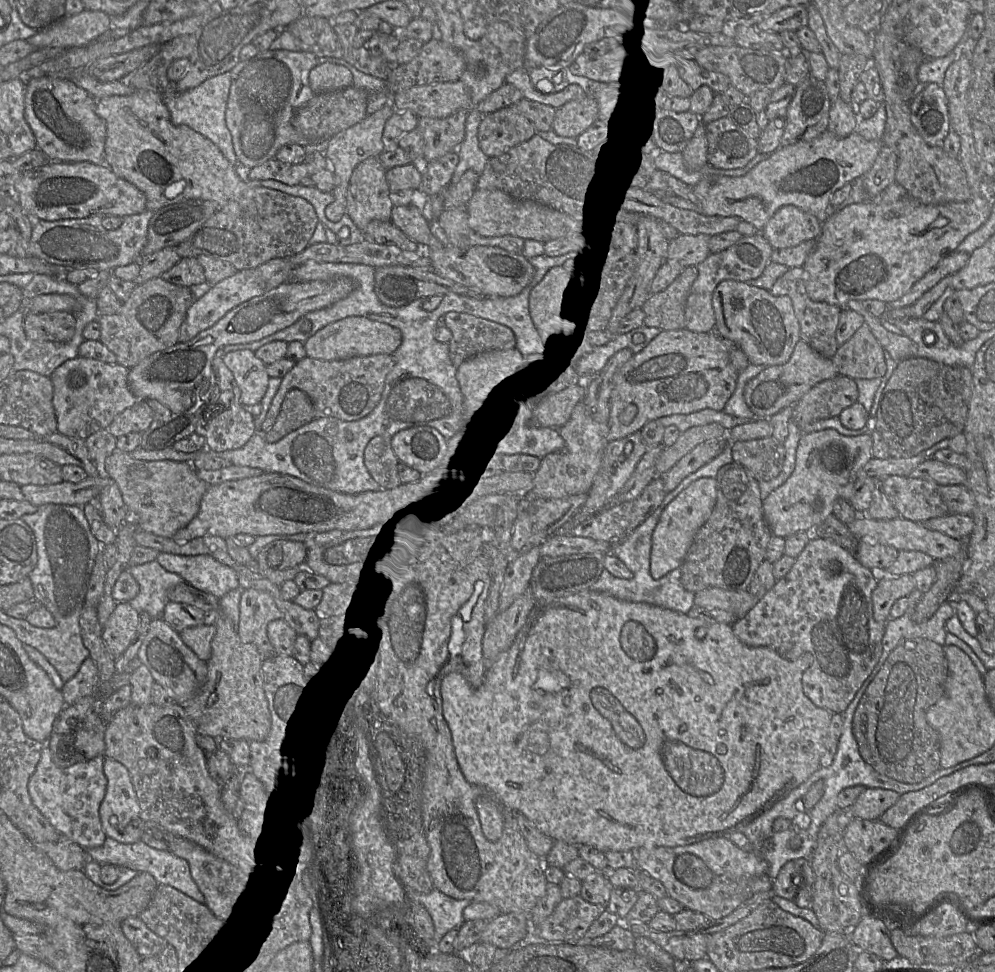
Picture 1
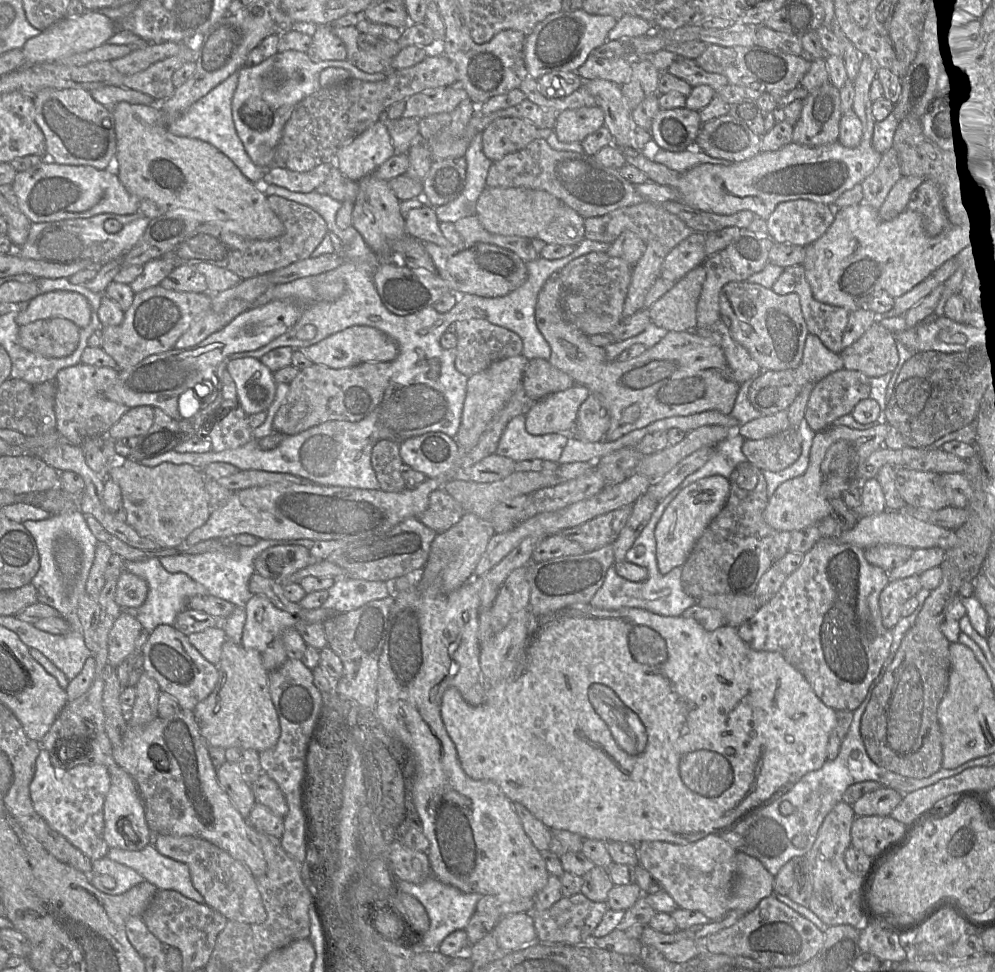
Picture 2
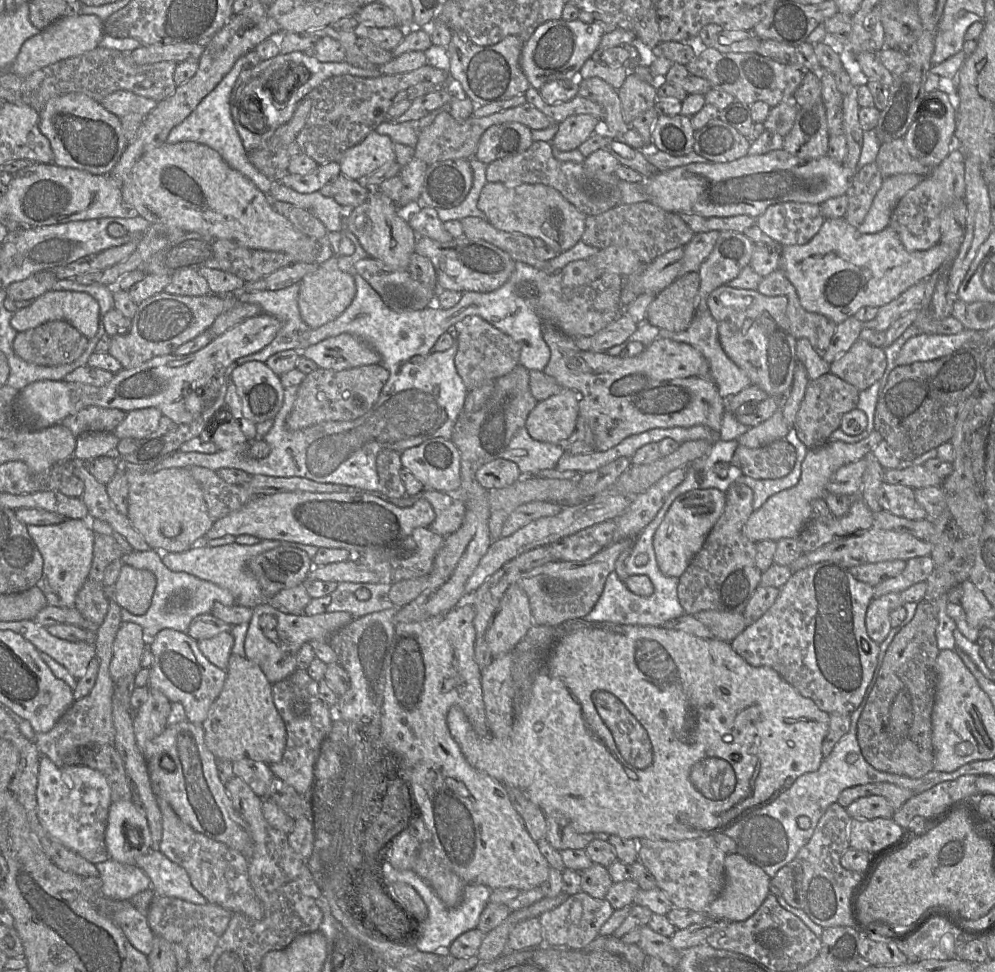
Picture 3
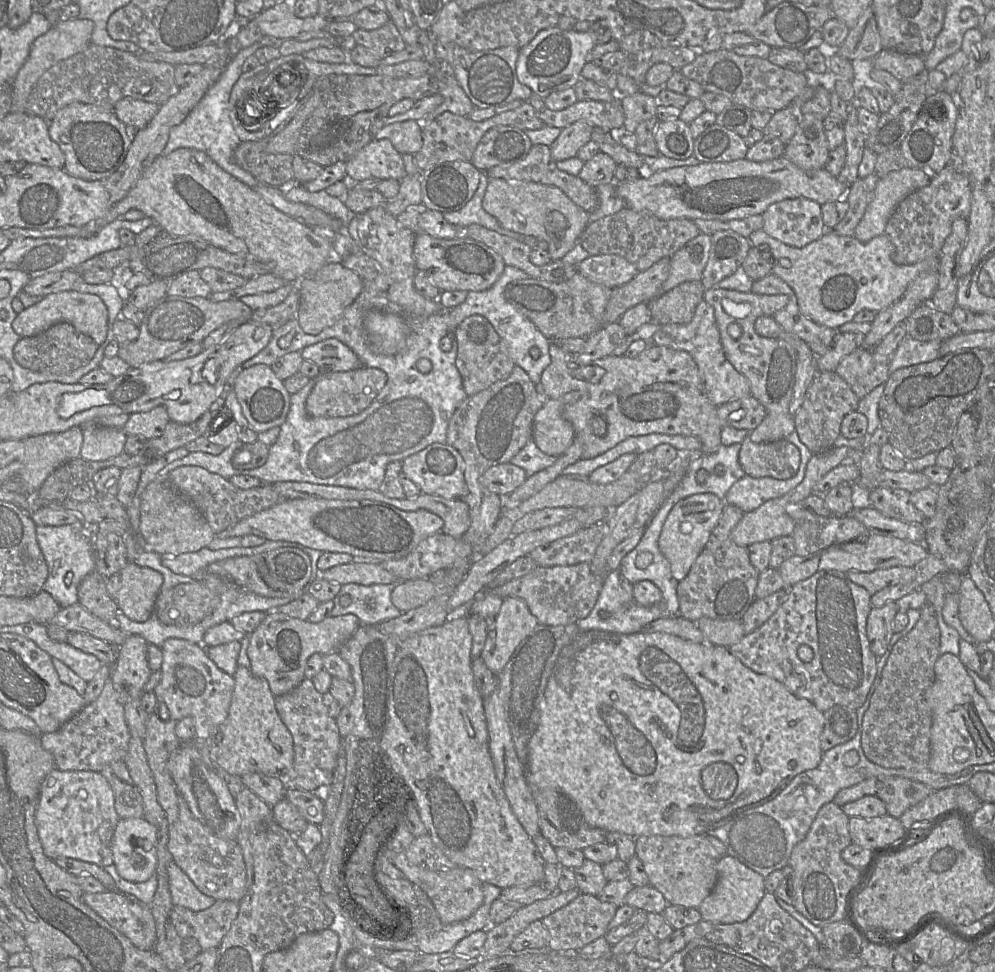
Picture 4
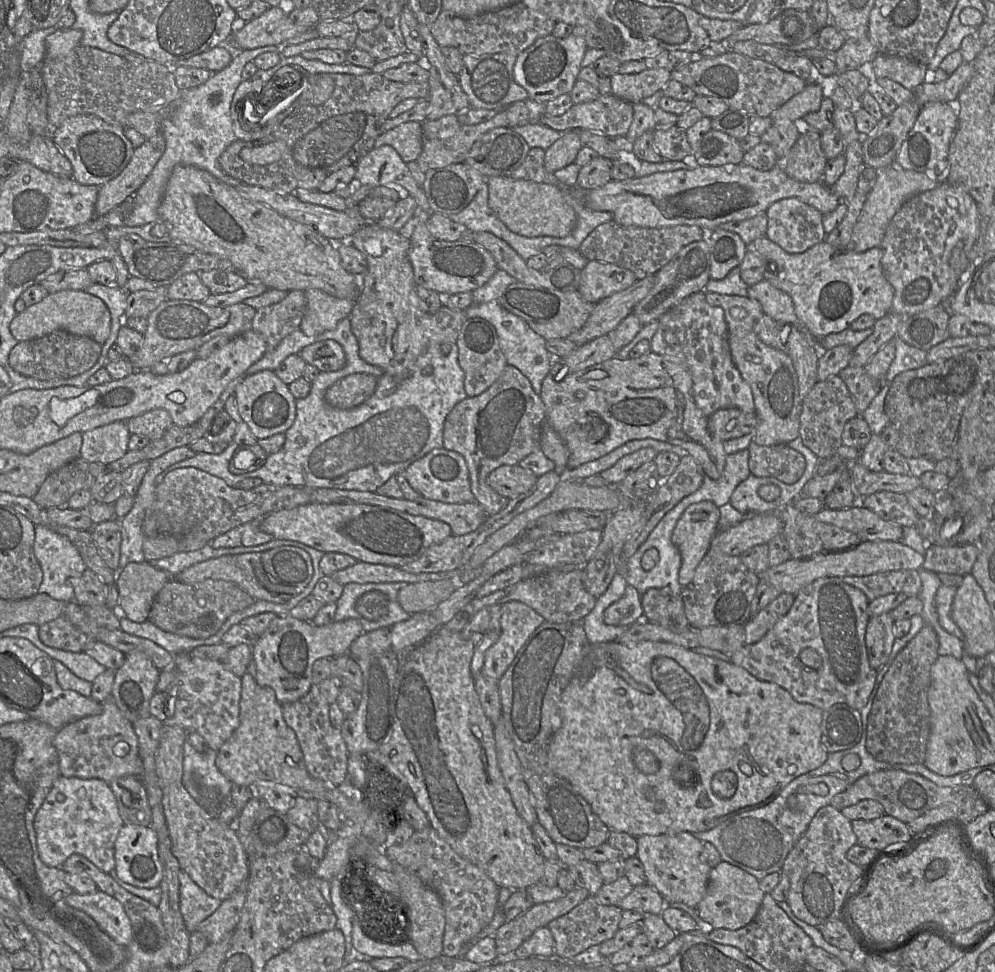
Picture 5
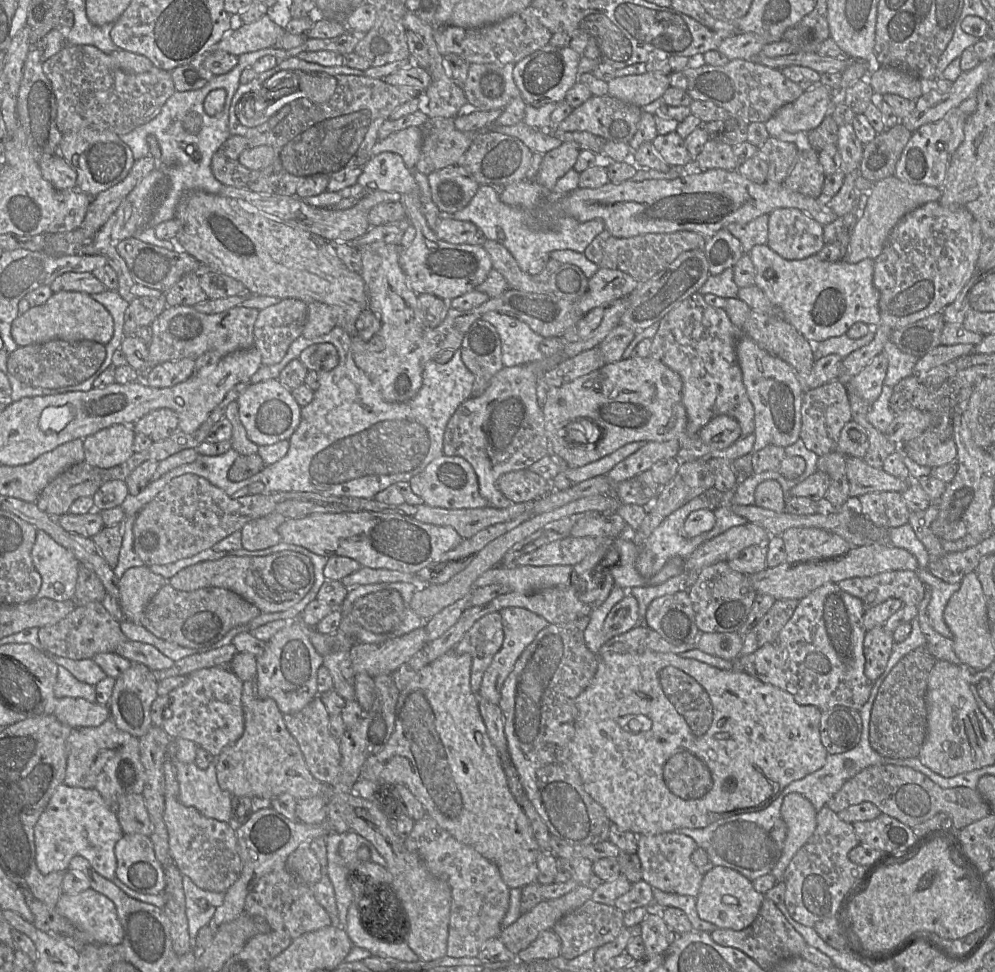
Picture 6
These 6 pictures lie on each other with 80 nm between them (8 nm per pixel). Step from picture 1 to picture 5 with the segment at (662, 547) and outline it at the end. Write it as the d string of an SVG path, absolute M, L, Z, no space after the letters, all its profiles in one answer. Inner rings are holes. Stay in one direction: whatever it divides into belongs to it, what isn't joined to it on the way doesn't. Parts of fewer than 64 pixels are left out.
M711 501L694 503L683 512L673 530L671 540L681 555L678 580L682 587L689 584L695 570L718 532L719 507Z

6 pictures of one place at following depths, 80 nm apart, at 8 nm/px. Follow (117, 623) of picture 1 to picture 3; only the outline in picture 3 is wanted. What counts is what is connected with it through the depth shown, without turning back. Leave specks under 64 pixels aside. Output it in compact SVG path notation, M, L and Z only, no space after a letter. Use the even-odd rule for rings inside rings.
M122 622L113 643L109 667L112 680L136 674L141 669L141 657L148 646L143 629L134 622Z

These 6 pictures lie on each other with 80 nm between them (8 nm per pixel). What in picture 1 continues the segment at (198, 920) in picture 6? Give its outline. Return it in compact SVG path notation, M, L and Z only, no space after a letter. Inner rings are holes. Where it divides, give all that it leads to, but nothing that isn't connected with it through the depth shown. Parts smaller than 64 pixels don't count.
M107 837L103 845L88 850L89 861L84 867L87 877L97 886L105 888L105 883L101 880L101 867L104 864L112 864L119 867L126 867L137 872L148 872L158 882L158 884L170 885L183 892L200 903L205 903L205 897L194 882L188 862L173 853L156 849L149 846L142 839L133 843L125 844L115 839Z

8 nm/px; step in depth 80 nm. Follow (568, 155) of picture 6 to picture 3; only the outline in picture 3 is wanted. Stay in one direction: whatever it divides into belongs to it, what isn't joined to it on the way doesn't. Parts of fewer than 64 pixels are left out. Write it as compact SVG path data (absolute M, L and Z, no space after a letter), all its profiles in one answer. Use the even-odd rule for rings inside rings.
M592 115L569 116L557 124L557 133L551 142L551 146L564 152L577 149L593 133L600 129L601 120Z

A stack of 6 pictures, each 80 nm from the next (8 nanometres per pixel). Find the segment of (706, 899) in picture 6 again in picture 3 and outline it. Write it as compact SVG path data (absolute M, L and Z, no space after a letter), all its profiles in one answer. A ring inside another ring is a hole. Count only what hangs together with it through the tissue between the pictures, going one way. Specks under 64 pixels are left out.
M737 852L727 854L724 861L725 885L719 896L710 904L707 915L730 922L744 921L751 917L770 893L771 878L759 866L749 862Z

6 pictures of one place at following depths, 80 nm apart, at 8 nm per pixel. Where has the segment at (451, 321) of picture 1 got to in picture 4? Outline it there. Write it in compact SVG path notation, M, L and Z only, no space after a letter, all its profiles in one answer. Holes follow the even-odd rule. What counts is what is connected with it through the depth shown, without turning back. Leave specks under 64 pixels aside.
M481 315L465 318L453 331L458 351L456 367L462 377L463 388L468 396L483 391L493 383L506 379L515 367L504 341L491 323Z

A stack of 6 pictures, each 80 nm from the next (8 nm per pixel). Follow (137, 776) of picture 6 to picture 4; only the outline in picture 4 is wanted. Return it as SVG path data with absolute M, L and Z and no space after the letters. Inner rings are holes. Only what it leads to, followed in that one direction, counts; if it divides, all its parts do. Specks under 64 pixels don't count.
M111 678L95 701L87 704L55 732L40 734L43 748L53 755L56 768L61 771L100 772L111 762L124 761L130 738L124 705L119 702Z

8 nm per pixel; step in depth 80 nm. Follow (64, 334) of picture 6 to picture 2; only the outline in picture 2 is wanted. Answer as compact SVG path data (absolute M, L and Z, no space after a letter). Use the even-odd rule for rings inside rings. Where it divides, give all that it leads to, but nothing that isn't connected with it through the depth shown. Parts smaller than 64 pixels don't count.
M48 292L33 298L27 310L18 314L16 323L21 327L37 320L57 317L68 319L79 328L85 328L91 321L91 307L88 300L78 293Z

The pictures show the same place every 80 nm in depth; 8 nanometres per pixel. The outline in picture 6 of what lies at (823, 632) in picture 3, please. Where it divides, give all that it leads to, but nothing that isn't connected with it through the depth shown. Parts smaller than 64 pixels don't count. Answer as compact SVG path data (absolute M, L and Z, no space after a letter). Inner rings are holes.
M826 583L799 600L792 617L772 642L749 655L738 657L739 664L749 675L790 693L800 705L814 705L821 711L835 706L860 711L867 702L874 683L864 673L863 643L867 632L863 625L864 614L865 608L859 598L841 590L836 583ZM809 653L824 655L830 662L829 672L821 674L807 667L805 658Z

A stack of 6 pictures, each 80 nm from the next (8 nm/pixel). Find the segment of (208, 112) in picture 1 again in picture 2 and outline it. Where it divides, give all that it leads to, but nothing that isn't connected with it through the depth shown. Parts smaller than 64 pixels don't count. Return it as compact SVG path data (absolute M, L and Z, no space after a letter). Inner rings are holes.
M238 71L214 87L200 98L179 118L168 125L168 131L176 136L205 141L223 153L241 173L252 183L263 180L266 168L255 165L245 152L234 127L231 113L231 100L238 81Z

